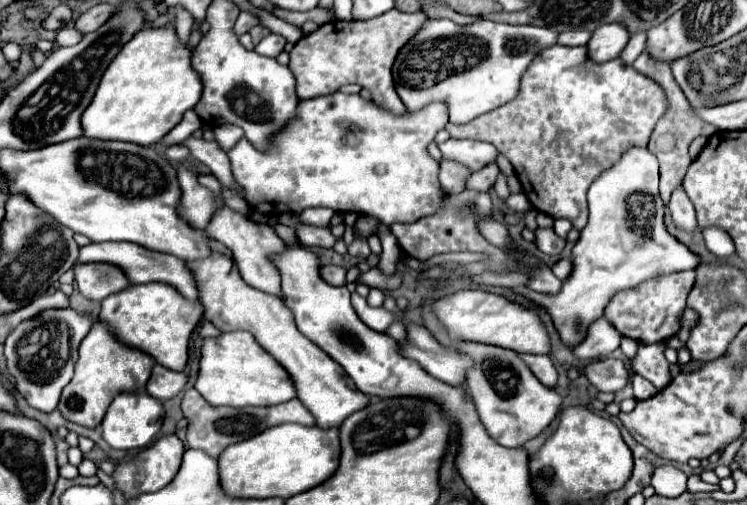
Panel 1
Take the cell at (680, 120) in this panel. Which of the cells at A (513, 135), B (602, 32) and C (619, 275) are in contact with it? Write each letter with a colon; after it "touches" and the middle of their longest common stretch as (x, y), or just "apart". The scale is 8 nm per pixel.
A: touches (664, 94)
B: apart
C: touches (658, 172)

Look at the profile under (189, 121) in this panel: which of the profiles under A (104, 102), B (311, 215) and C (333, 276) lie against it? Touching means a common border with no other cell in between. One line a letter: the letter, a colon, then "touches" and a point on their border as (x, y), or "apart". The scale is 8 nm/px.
A: touches (174, 125)
B: apart
C: apart

